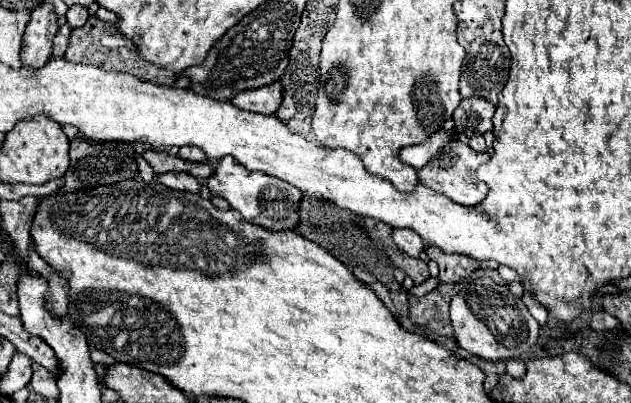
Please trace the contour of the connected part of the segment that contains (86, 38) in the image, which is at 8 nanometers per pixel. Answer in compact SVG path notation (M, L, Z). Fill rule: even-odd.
M90 17L84 27L72 31L66 59L74 61L74 63L92 63L96 67L112 69L112 71L126 71L126 73L132 73L134 77L154 83L154 85L172 85L176 81L176 75L172 71L160 69L160 67L148 63L146 59L142 59L138 55L138 47L130 39L126 39L114 23L106 23L98 17Z

